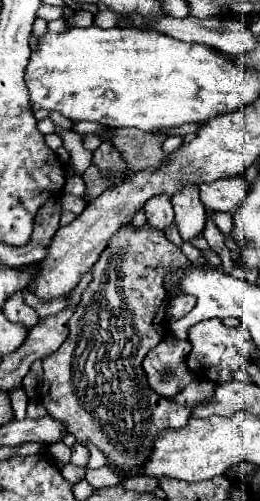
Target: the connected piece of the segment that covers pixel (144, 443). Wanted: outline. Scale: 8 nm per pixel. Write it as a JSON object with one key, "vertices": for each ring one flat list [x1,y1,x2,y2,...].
{"vertices":[[131,224,121,228,93,266,93,282,83,292,83,298,69,320,67,340,57,352,43,360,43,376,49,390,47,398,41,398,41,402,45,404,47,412,53,418,63,420,77,440,93,442,107,456,109,464,127,474,145,464,151,454,153,440,161,430,183,428,191,416,189,408,173,404,173,400,165,400,151,392,141,366,147,352,165,338,169,328,169,322,165,320,169,296,163,288,163,276,169,268,181,268,183,262,189,262,185,254,171,244,163,232,149,228,149,224,145,224,141,230,135,230]]}

